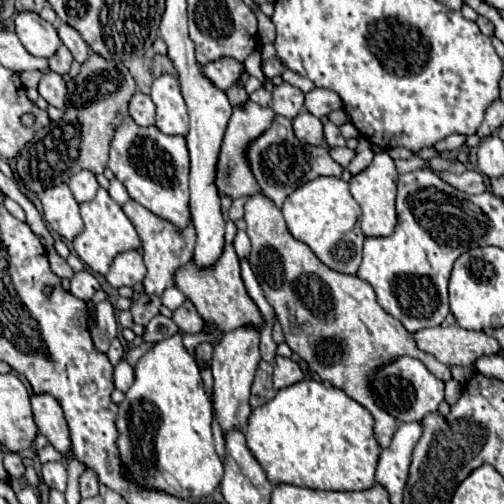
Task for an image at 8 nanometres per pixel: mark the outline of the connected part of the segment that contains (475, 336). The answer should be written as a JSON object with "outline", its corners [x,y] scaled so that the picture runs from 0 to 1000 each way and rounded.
{"outline":[[[865,647],[821,663],[829,690],[865,706],[885,726],[937,726],[952,706],[992,702],[992,683],[964,659],[933,659],[913,647]]]}

